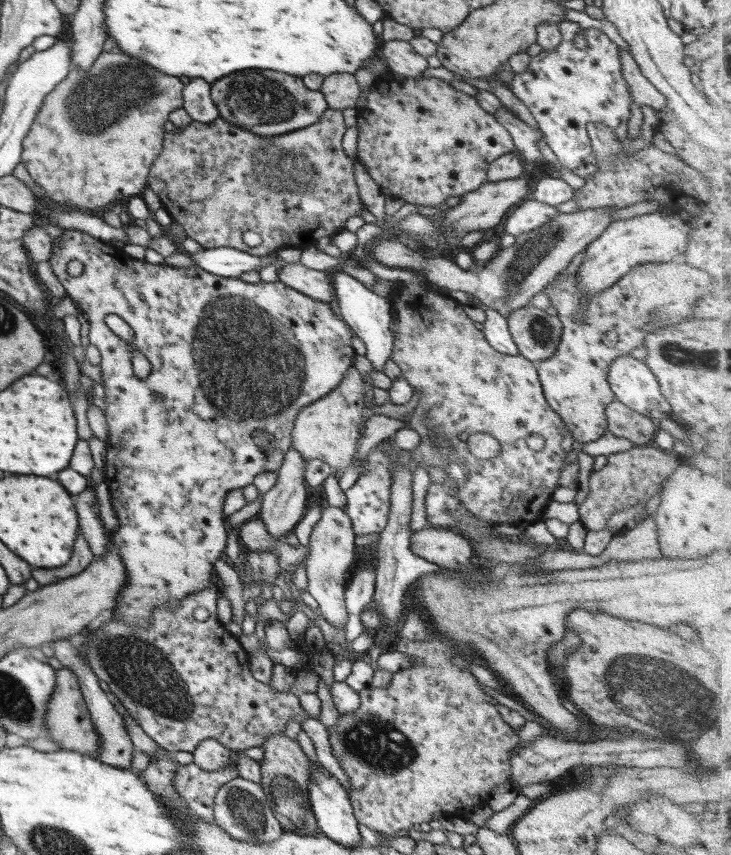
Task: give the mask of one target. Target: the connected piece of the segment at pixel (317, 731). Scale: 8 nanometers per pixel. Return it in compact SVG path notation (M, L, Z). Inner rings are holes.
M308 718L300 723L301 729L307 734L314 743L316 755L322 766L338 779L339 784L350 794L350 778L341 768L337 758L332 753L331 742L329 740L326 727L319 719Z

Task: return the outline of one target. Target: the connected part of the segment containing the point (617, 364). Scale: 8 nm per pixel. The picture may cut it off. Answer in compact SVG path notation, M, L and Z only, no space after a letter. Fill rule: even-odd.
M631 355L616 357L608 371L608 382L615 400L651 418L669 418L673 407L659 388L648 365Z

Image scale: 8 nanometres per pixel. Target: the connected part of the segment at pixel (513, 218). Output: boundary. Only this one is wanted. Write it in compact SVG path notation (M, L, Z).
M531 198L524 200L515 209L514 213L510 212L510 216L506 218L506 224L504 224L506 234L515 238L544 226L545 223L556 219L561 214L556 207L534 201Z

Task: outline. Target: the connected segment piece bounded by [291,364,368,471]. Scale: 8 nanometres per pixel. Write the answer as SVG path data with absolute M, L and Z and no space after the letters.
M354 364L345 372L342 382L325 397L305 406L297 414L292 427L291 447L304 459L320 459L334 470L344 470L354 464L356 442L366 430L364 396L368 385L360 377Z

